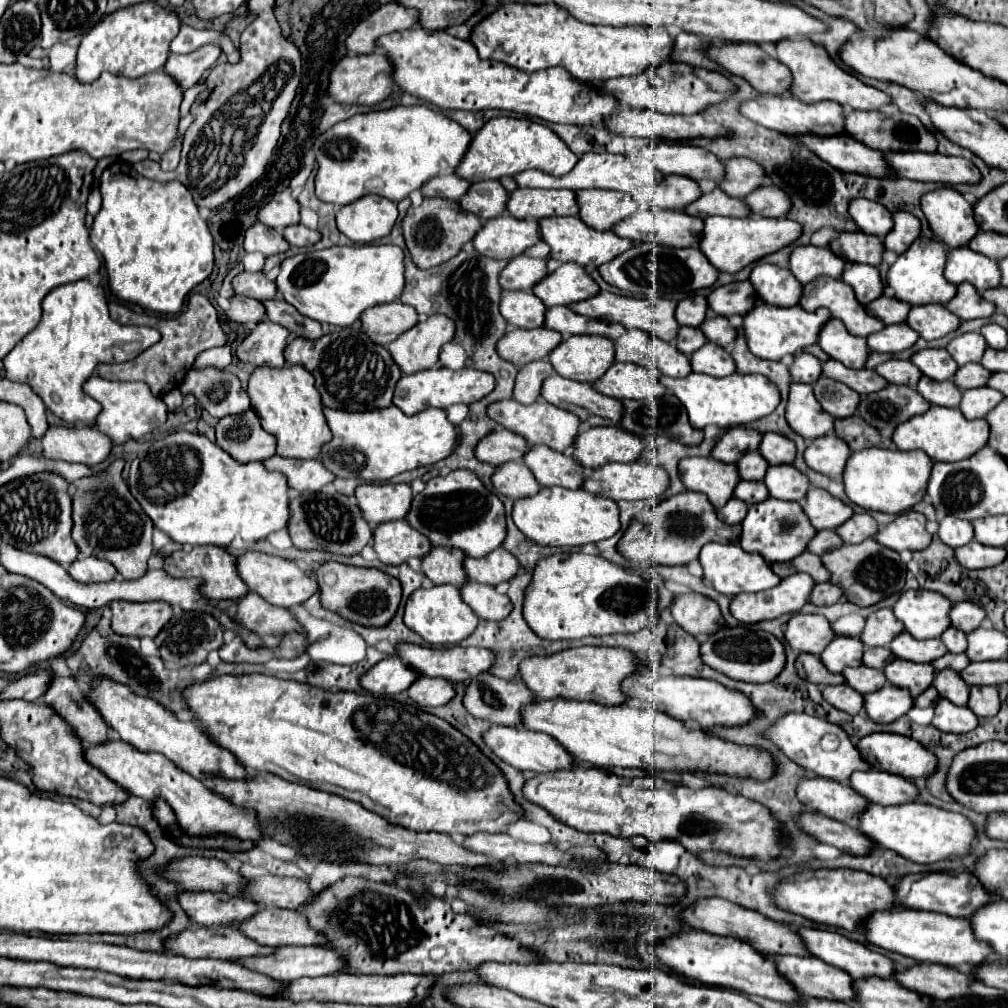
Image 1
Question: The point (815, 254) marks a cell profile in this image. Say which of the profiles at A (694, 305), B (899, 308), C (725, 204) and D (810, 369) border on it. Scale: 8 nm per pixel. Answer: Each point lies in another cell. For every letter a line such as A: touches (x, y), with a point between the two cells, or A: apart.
A: apart
B: apart
C: apart
D: apart

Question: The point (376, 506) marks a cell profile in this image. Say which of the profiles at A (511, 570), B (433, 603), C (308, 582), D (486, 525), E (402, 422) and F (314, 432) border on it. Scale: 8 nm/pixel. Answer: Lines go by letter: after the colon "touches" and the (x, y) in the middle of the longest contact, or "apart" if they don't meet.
A: apart
B: apart
C: apart
D: touches (409, 508)
E: touches (374, 482)
F: apart

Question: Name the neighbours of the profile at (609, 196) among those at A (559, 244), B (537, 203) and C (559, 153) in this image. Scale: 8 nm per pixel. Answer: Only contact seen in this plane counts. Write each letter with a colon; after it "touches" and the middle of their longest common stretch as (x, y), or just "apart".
A: touches (593, 227)
B: touches (578, 203)
C: apart

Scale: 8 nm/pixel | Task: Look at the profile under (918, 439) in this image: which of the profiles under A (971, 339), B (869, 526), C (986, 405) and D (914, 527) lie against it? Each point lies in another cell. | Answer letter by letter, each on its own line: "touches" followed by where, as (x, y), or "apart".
A: apart
B: apart
C: touches (967, 418)
D: apart

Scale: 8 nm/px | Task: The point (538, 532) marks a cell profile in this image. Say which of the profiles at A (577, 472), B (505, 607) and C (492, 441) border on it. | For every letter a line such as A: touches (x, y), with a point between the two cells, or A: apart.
A: touches (562, 487)
B: apart
C: apart

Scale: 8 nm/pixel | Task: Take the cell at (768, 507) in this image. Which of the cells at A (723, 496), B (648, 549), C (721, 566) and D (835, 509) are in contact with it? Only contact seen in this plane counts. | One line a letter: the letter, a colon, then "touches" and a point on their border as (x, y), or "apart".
A: apart
B: touches (740, 533)
C: touches (754, 551)
D: touches (808, 517)

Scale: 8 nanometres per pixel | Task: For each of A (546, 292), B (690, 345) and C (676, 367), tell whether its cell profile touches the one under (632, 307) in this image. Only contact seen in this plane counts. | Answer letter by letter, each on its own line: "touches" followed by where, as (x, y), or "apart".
A: touches (584, 300)
B: touches (677, 335)
C: touches (656, 337)

